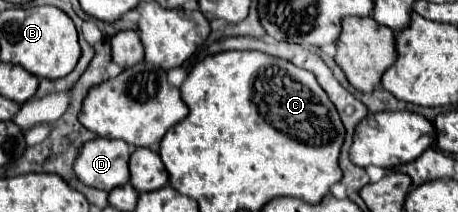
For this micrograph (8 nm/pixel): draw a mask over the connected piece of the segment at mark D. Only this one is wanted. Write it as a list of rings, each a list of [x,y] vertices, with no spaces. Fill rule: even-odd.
[[[95,137],[81,147],[73,169],[81,183],[95,189],[111,191],[117,185],[129,183],[127,163],[127,143]]]

